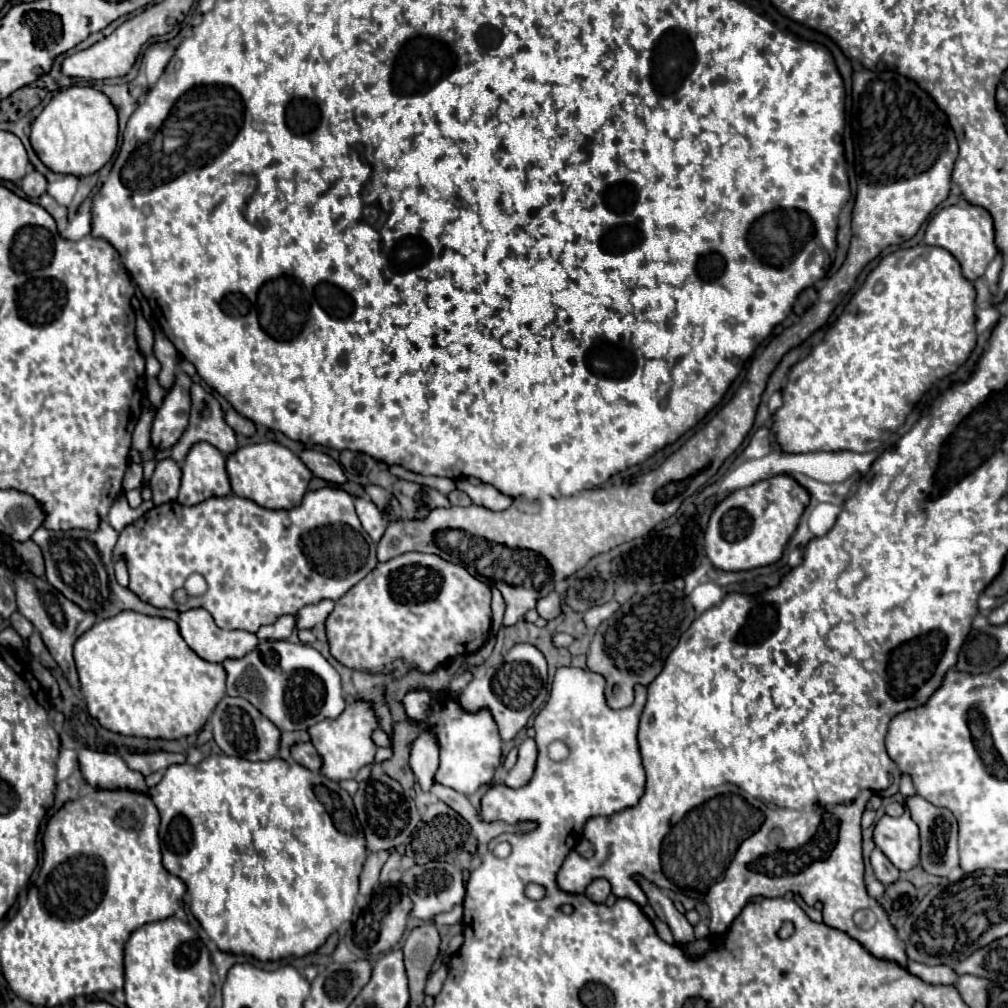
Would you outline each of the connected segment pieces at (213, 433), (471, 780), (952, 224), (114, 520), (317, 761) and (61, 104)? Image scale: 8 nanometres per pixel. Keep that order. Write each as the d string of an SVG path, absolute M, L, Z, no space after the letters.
M192 385L192 415L190 425L184 431L182 439L168 451L168 457L172 457L176 463L182 463L190 449L196 443L210 443L216 449L220 449L224 455L232 455L236 445L234 431L226 425L224 413L220 409L220 403L202 389L202 385Z
M410 691L404 697L404 707L410 719L422 719L422 723L428 723L430 731L438 739L440 763L434 777L436 783L450 787L458 793L472 795L482 785L492 781L494 771L502 761L502 739L488 711L470 715L470 713L464 713L458 703L432 701L430 693L426 691Z
M956 205L940 209L928 221L924 243L950 251L958 259L958 263L962 267L962 275L968 281L976 281L978 277L982 277L986 267L988 267L988 263L998 253L998 249L994 245L992 217L990 217L990 213L984 207L976 207L976 205L968 205L968 209L966 207L956 207Z
M120 495L114 502L114 505L112 505L107 519L113 529L121 532L124 527L138 520L142 515L145 515L146 511L152 509L152 507L154 507L154 503L152 503L152 500L149 500L143 501L142 505L133 509L126 503L126 497Z
M298 743L292 749L292 759L300 765L304 765L310 771L320 771L322 769L322 757L318 755L318 751L314 749L312 743Z
M68 87L32 123L32 149L54 173L86 177L104 167L118 147L118 117L110 99L92 87Z

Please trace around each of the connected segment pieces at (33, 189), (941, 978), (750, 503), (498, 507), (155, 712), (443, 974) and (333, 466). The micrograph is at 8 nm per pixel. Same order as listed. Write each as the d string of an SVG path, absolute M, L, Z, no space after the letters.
M30 171L30 173L22 179L22 191L24 191L28 197L32 197L32 199L40 197L42 193L46 193L46 179L44 179L44 175L40 175L38 171Z
M908 961L906 967L912 975L920 977L928 985L954 985L956 983L956 975L954 975L952 967L946 967L946 965L930 967L930 965L922 965L916 961Z
M786 473L772 475L750 487L732 491L722 503L718 503L710 517L704 537L708 559L722 571L746 571L778 561L808 503L808 489Z
M458 479L456 481L456 487L466 491L472 499L472 503L480 505L480 507L486 507L490 511L504 511L510 507L512 499L502 495L500 491L496 491L494 487L486 485L486 483L480 483L480 485L470 485L466 479Z
M122 611L122 615L116 615L114 619L94 623L94 627L74 643L74 661L90 715L104 729L128 737L182 739L196 735L226 693L224 667L200 659L186 645L174 621L148 617L136 611Z
M442 964L435 972L431 973L426 981L425 995L436 997L442 990L448 975L448 968Z
M306 449L300 453L300 459L306 463L306 467L320 479L324 479L326 483L332 485L344 485L346 483L346 475L340 467L340 463L336 463L332 457L328 457L326 453L318 453L312 449Z

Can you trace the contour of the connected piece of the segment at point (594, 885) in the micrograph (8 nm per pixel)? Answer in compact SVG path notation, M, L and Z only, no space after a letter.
M594 879L594 881L586 887L584 895L586 895L590 901L594 901L594 903L604 903L606 897L610 895L610 883L608 883L606 879Z

